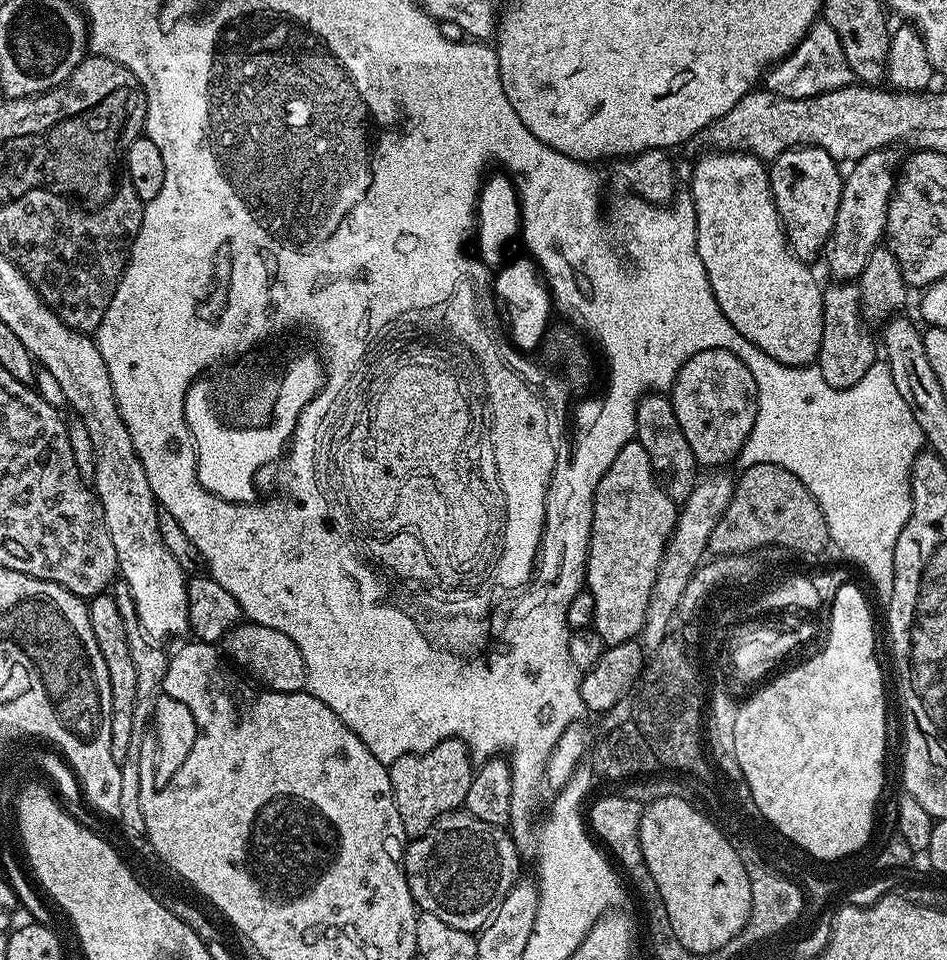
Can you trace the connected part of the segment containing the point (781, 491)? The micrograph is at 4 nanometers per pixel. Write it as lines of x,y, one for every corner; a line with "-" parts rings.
755,464
744,468
741,473
740,480
738,476
735,481
730,506
722,514
718,526
714,526
714,534
710,534
708,552
713,557
734,556
759,548
779,548
789,553
805,552
808,556
816,556
824,547
829,547
826,518
818,502
812,497
810,490
806,490
806,486
802,486
802,482
798,482
798,478
790,474
790,470
782,470
782,466
773,464

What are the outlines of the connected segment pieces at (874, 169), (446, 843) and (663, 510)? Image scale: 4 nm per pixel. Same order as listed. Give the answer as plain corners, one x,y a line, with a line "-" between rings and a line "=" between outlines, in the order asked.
898,146
880,148
855,161
852,170
843,177
843,190
839,198
838,214
822,253
830,268
830,274
838,282
852,282
859,279
873,250
883,239
889,198
895,188
894,168
890,164
901,165
903,149
=
463,810
438,817
425,836
404,849
404,873
417,909
442,918
446,926
479,933
522,876
520,852
506,833
=
638,442
622,446
618,458
606,470
600,480
595,481
592,497
592,529
588,535
588,563
584,566
586,591
594,598
592,628
606,646
627,644
635,641
644,631
646,606
654,588
660,564
664,561
664,547
668,544
676,517
677,501
665,494
652,475
650,458

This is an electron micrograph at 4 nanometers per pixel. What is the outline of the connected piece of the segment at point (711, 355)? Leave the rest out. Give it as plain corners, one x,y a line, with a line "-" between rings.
715,348
694,354
676,375
670,399
678,426
682,426
682,434
686,434
690,450
694,450
697,465
705,464
708,467
705,469
716,470
739,457
750,438
750,430
754,430
758,405
754,374
750,374
733,352

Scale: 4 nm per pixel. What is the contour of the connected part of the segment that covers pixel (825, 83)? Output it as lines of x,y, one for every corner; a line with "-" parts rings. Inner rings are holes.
823,22
813,24
796,48
762,76
763,87
782,98
810,98
826,94
830,90
849,87
853,80
850,62
846,62
846,54
842,51
842,42
838,42
838,34
834,34
829,24

